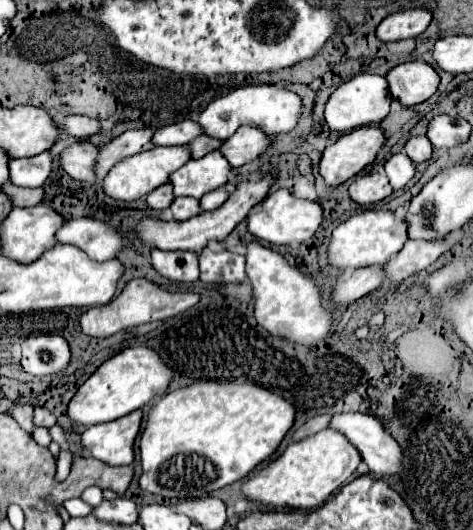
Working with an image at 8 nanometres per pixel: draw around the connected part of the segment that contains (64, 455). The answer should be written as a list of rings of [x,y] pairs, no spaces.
[[[61,450],[59,452],[59,460],[57,460],[57,480],[65,480],[71,468],[71,452],[69,450]]]

